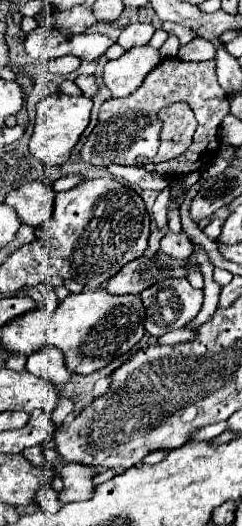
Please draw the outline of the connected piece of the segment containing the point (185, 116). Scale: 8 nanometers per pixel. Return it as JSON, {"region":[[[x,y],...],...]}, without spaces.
{"region":[[[173,103],[169,109],[165,107],[159,115],[161,127],[161,147],[157,155],[148,159],[148,163],[163,163],[184,153],[193,141],[193,133],[197,127],[193,111],[183,103]]]}

